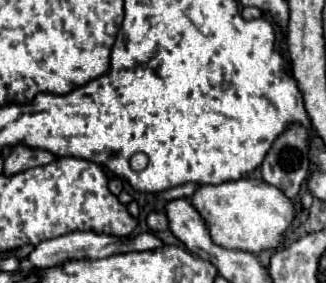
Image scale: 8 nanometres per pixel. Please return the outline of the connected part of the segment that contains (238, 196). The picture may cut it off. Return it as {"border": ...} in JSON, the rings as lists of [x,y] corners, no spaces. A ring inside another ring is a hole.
{"border":[[[241,178],[217,186],[203,184],[191,196],[191,204],[201,214],[215,244],[223,248],[245,250],[251,254],[277,248],[283,240],[283,232],[295,218],[295,210],[289,198],[285,198],[281,190],[255,178]]]}

